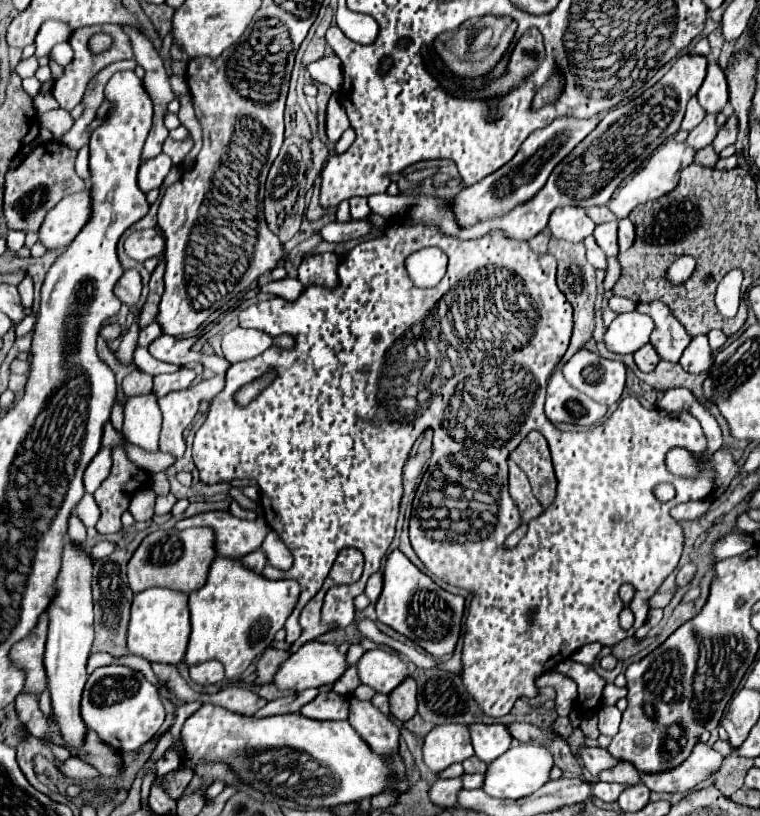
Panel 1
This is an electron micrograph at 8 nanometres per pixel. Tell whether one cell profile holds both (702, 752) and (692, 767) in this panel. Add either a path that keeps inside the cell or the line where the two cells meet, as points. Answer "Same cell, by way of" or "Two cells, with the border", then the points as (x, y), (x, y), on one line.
Same cell, by way of (695, 760)

